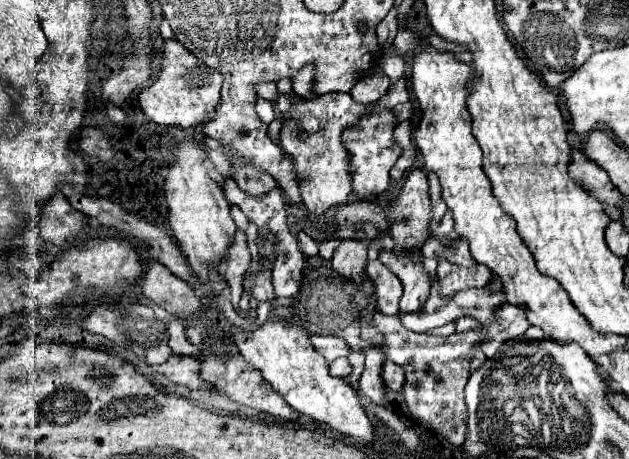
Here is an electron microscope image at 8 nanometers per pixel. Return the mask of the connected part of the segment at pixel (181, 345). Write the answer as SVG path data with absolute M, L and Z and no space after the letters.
M175 319L175 321L169 323L169 347L173 349L175 355L191 355L191 357L201 355L199 347L195 347L195 345L191 345L191 343L187 341L187 337L185 337L185 327L181 325L179 319Z

